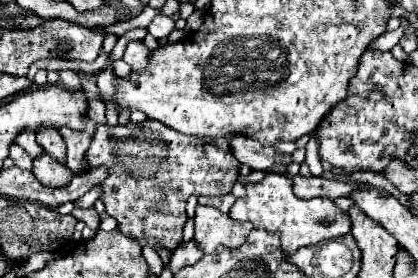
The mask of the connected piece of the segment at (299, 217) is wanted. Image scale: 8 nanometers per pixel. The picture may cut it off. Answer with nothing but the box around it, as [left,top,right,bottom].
[230,174,350,254]

